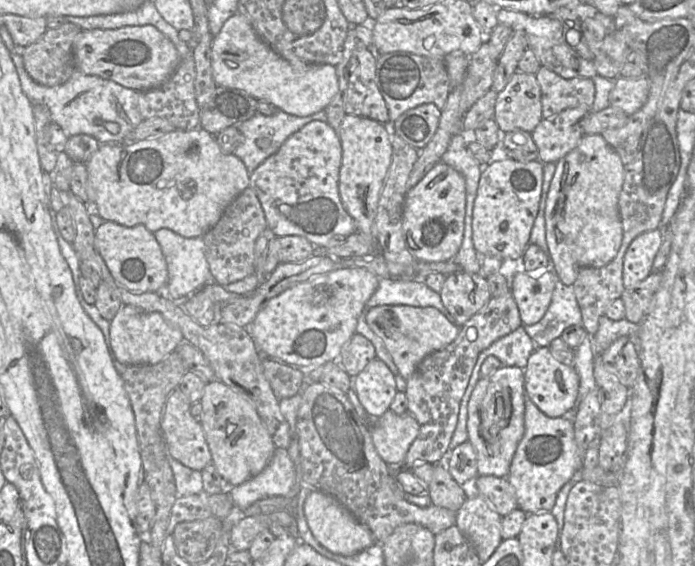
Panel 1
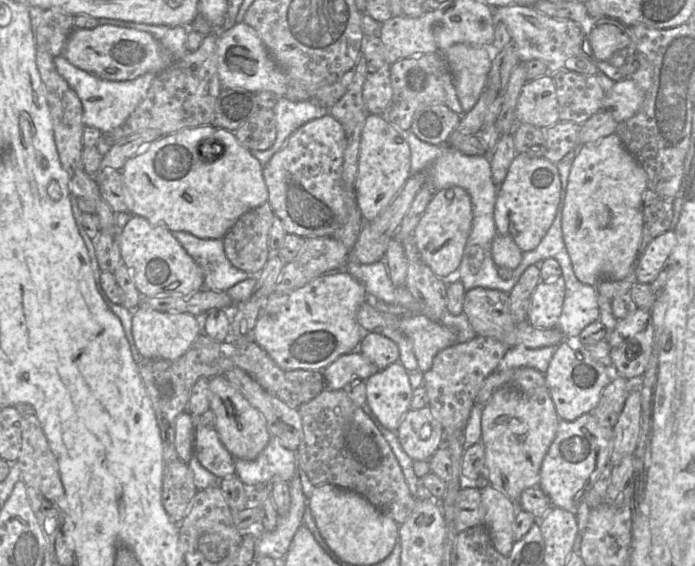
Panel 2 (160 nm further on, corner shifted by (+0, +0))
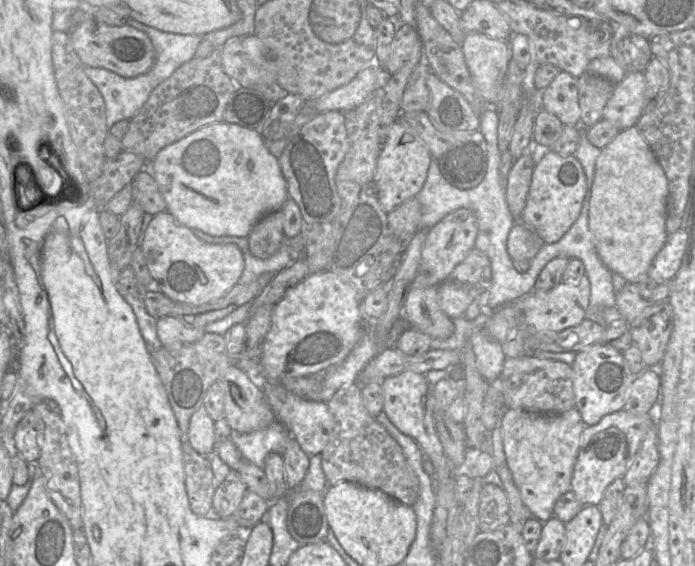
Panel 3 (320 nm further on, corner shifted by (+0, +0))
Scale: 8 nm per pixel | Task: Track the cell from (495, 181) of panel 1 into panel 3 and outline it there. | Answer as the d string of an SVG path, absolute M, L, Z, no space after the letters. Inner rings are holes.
M549 151L534 165L531 184L524 210L518 222L533 230L544 244L558 242L580 216L583 201L587 194L587 181L581 163L574 155L561 156Z

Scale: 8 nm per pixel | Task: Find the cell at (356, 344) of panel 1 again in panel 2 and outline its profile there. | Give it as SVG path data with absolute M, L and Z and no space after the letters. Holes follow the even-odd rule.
M369 331L364 332L358 350L379 369L399 361L399 348L397 344L384 335Z

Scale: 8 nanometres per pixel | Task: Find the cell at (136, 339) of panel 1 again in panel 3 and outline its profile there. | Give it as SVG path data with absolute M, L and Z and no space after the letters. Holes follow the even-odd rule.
M172 316L157 319L157 335L163 347L172 344L194 343L204 335L204 329L188 325Z

